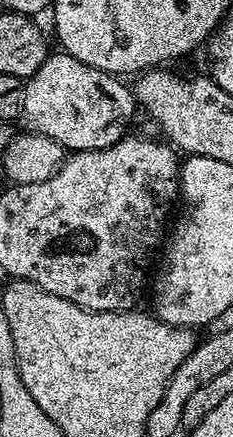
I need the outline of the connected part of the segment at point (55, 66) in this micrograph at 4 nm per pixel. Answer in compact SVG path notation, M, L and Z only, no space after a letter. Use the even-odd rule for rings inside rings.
M50 53L31 77L24 83L25 95L21 118L28 129L55 140L66 151L102 150L111 148L126 137L133 113L138 113L137 99L120 77L91 68L70 54Z

